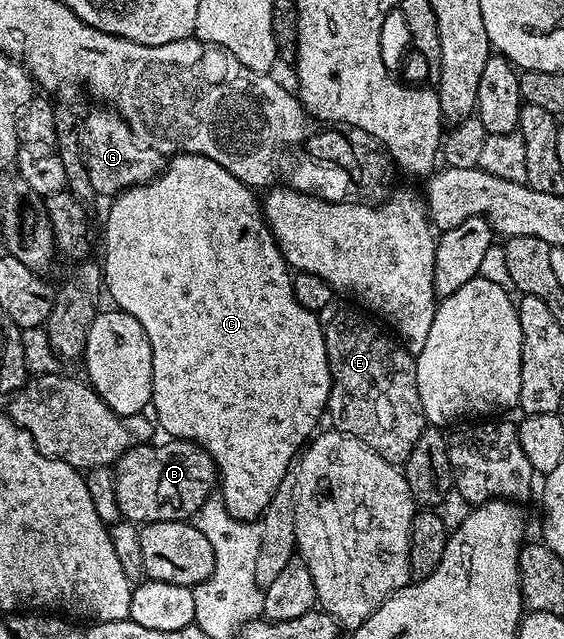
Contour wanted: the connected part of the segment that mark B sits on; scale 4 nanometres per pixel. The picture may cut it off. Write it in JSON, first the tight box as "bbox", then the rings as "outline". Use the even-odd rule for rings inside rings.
{"bbox":[115,440,218,524],"outline":[[[180,440],[166,443],[166,446],[132,445],[115,463],[115,498],[124,521],[144,524],[192,519],[218,489],[217,465],[202,446]]]}

